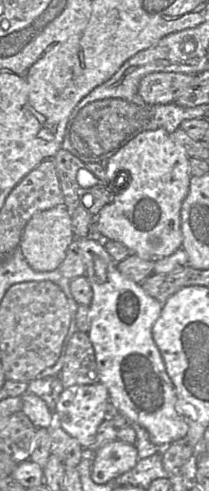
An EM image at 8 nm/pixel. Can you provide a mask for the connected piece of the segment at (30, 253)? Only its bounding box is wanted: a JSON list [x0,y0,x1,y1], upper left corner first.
[19,205,74,272]

